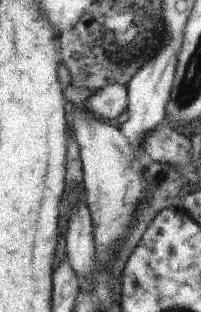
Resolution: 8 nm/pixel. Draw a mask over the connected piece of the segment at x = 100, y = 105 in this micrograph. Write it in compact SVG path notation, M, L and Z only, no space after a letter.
M114 83L98 89L83 102L84 108L98 120L118 118L128 106L128 91L125 86Z

